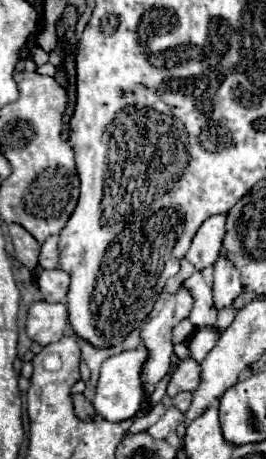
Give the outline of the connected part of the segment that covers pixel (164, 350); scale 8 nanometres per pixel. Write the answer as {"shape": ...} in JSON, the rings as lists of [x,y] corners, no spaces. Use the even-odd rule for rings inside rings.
{"shape":[[[181,288],[179,292],[171,294],[171,296],[167,298],[163,310],[161,310],[157,316],[153,316],[147,324],[143,324],[143,328],[141,328],[141,346],[149,352],[149,356],[147,356],[145,364],[143,364],[143,372],[141,372],[141,376],[143,376],[143,402],[141,402],[141,408],[143,408],[143,410],[149,408],[149,394],[155,390],[155,384],[171,372],[171,354],[173,354],[171,330],[173,330],[183,318],[189,316],[191,308],[193,308],[193,298],[191,298],[191,294],[189,294],[185,288]]]}

